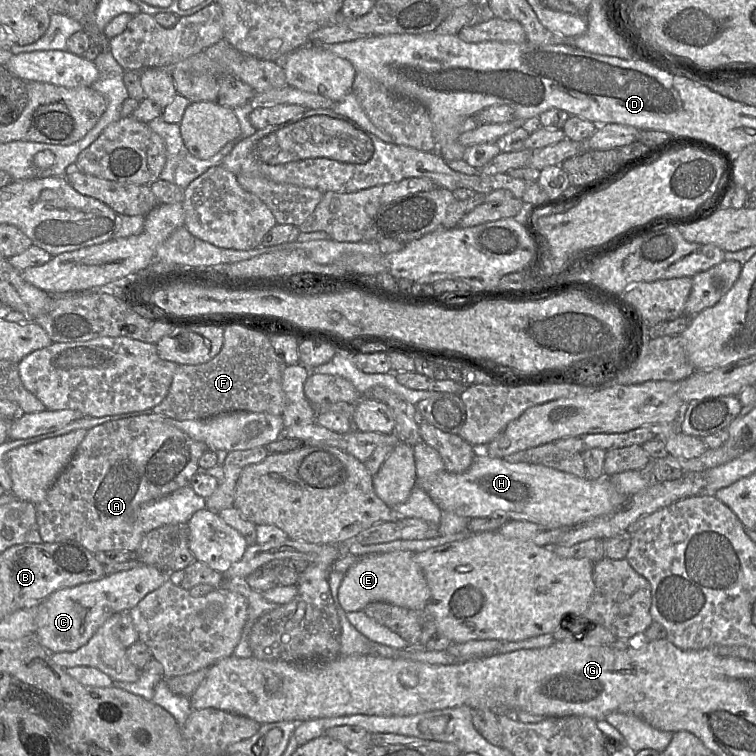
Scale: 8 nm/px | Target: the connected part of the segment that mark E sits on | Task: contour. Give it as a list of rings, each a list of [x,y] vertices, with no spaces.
[[[398,550],[359,557],[347,570],[339,588],[338,598],[346,612],[364,610],[369,603],[376,601],[424,610],[430,600],[430,594],[423,570],[415,560],[415,553]]]

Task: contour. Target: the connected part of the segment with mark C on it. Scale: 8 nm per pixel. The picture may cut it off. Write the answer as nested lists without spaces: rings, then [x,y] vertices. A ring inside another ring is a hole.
[[[142,563],[134,569],[109,574],[98,581],[56,591],[37,606],[35,635],[51,654],[74,652],[86,645],[109,617],[128,613],[167,580],[169,573]]]

